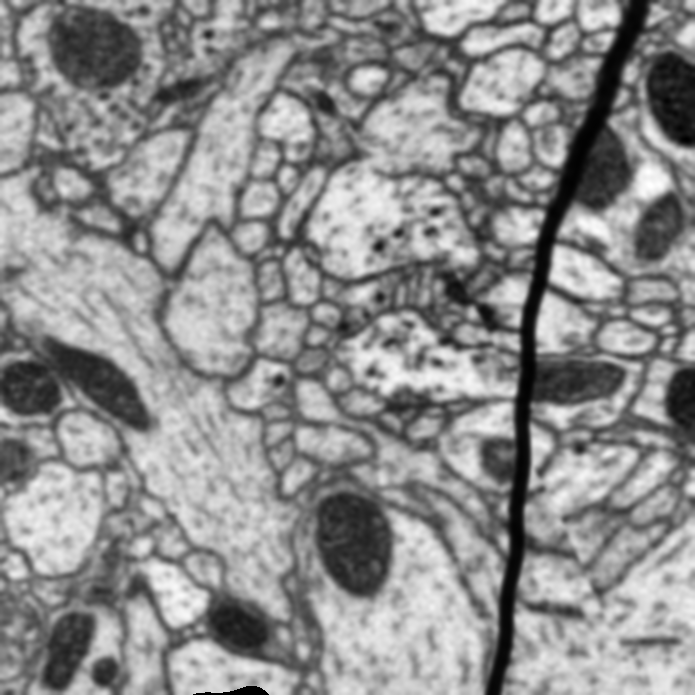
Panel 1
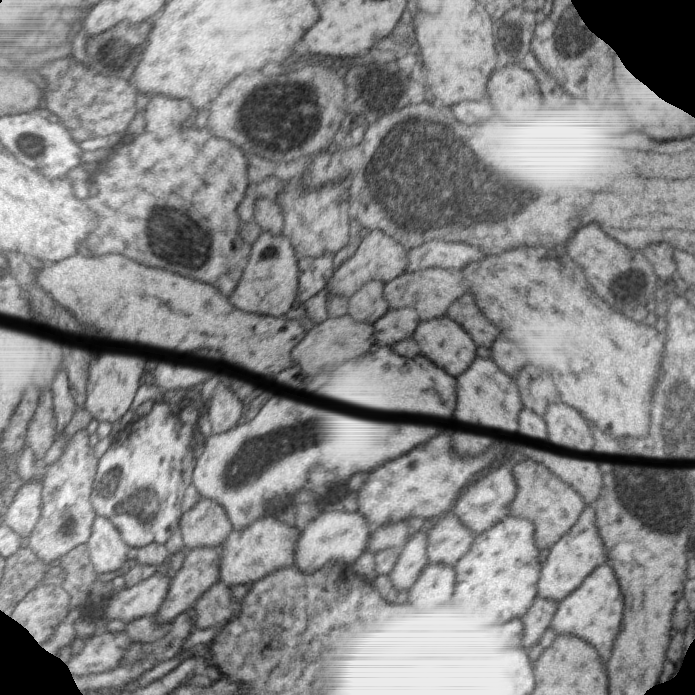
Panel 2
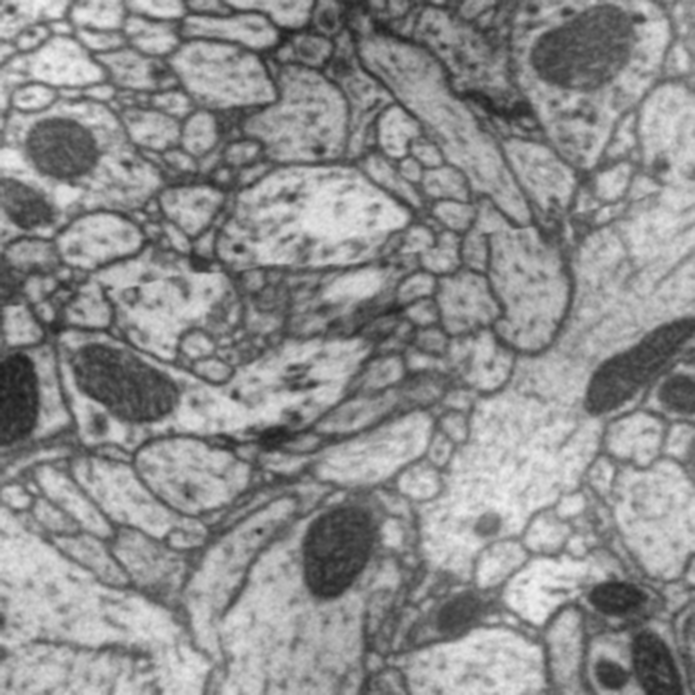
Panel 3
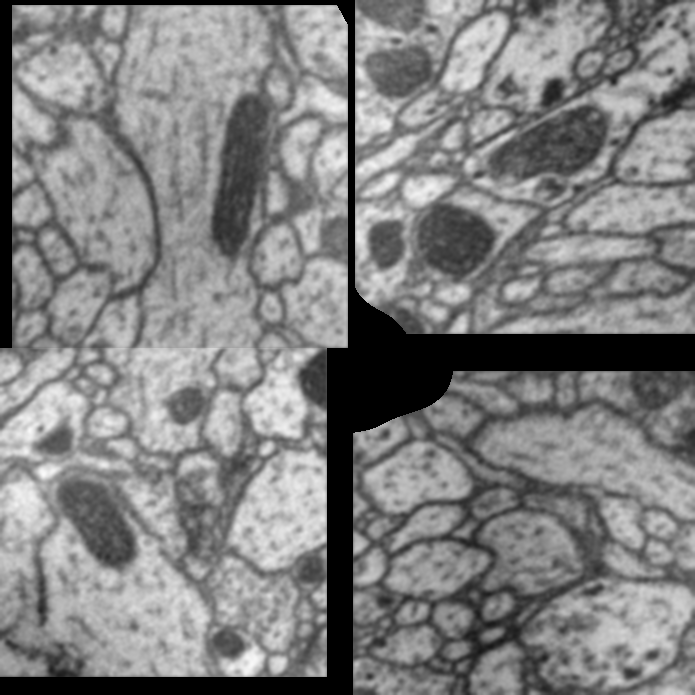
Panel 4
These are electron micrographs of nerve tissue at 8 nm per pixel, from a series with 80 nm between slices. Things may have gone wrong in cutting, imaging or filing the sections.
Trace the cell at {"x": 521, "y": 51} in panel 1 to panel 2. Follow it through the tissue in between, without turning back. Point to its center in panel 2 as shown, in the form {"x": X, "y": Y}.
{"x": 495, "y": 577}

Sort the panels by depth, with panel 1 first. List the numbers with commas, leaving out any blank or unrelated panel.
1, 3, 4, 2

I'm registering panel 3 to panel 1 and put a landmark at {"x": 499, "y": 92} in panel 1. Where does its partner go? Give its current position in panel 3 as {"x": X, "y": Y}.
{"x": 222, "y": 82}

